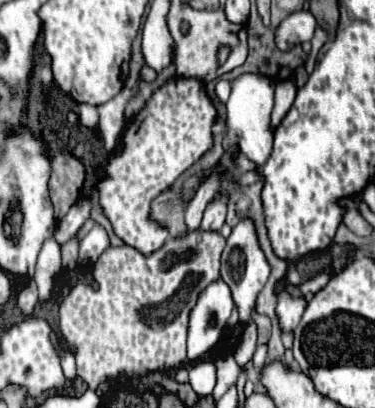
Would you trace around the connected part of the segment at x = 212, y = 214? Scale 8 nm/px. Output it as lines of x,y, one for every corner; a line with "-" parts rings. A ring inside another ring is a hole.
215,196
213,202
209,202
207,210
203,212
201,230
215,230
219,232
225,224
225,212
227,212
227,196

